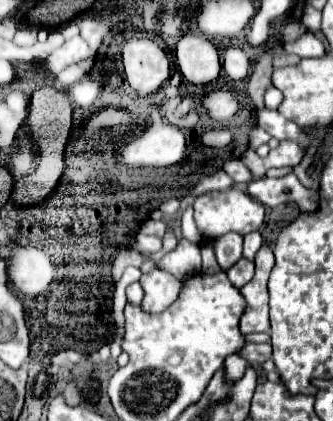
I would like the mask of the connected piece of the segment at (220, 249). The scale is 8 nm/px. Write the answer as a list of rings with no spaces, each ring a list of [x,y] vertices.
[[[226,234],[214,242],[214,252],[222,270],[228,270],[242,256],[242,236]]]

